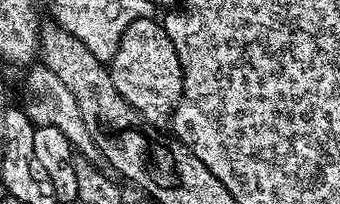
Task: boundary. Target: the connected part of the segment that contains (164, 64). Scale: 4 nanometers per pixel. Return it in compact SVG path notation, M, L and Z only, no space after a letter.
M149 17L130 21L120 38L118 53L110 61L114 89L146 122L153 125L167 124L172 118L181 95L184 94L184 74L178 53L166 33L163 22L156 23Z

